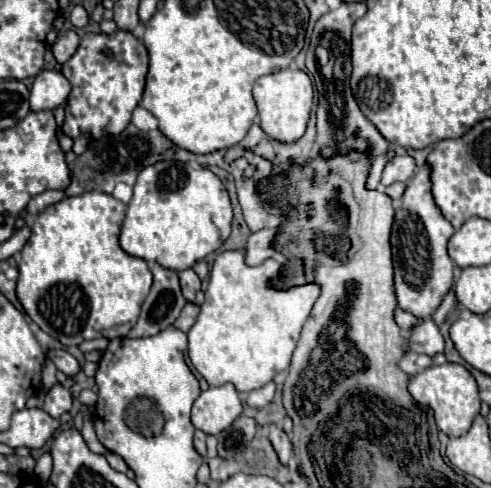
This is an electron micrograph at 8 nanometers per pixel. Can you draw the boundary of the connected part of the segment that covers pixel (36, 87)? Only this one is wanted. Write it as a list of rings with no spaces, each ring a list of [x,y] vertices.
[[[42,70],[30,90],[30,110],[54,110],[66,102],[70,82],[56,70]]]

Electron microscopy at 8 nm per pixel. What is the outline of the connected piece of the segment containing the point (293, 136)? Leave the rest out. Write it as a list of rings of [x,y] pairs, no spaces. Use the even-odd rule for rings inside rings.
[[[286,68],[286,70],[278,70],[278,72],[262,76],[254,84],[254,100],[258,106],[260,128],[274,140],[280,140],[286,144],[296,142],[306,132],[306,124],[312,110],[312,98],[314,98],[312,82],[308,74],[302,70]]]

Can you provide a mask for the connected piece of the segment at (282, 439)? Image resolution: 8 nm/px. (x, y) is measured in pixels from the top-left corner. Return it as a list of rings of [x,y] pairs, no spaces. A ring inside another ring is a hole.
[[[270,424],[270,442],[272,442],[274,450],[278,452],[282,464],[288,464],[294,456],[294,446],[292,446],[290,438],[286,436],[286,432],[282,428],[278,428],[276,424]]]

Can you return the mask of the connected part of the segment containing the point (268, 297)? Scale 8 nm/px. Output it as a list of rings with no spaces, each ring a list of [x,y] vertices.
[[[244,250],[218,254],[208,278],[206,302],[188,332],[188,356],[210,386],[232,382],[238,392],[252,392],[290,366],[302,326],[320,296],[320,286],[308,282],[280,290],[274,282],[282,270],[284,264],[274,258],[254,268],[248,266]]]

